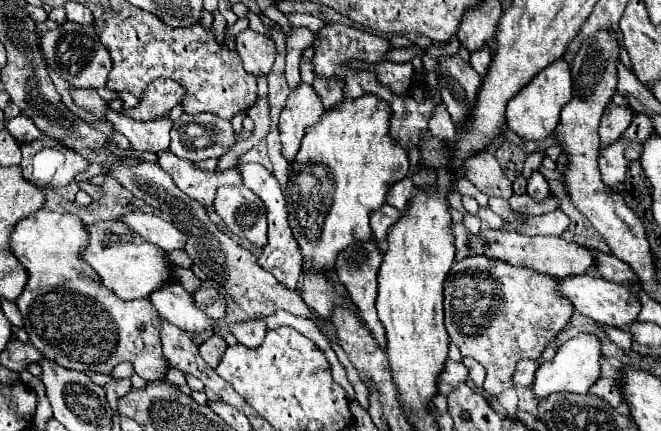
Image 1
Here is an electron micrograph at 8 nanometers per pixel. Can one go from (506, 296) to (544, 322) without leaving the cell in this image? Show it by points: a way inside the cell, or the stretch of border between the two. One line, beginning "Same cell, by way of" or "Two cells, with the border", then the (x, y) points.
Same cell, by way of (528, 309)

